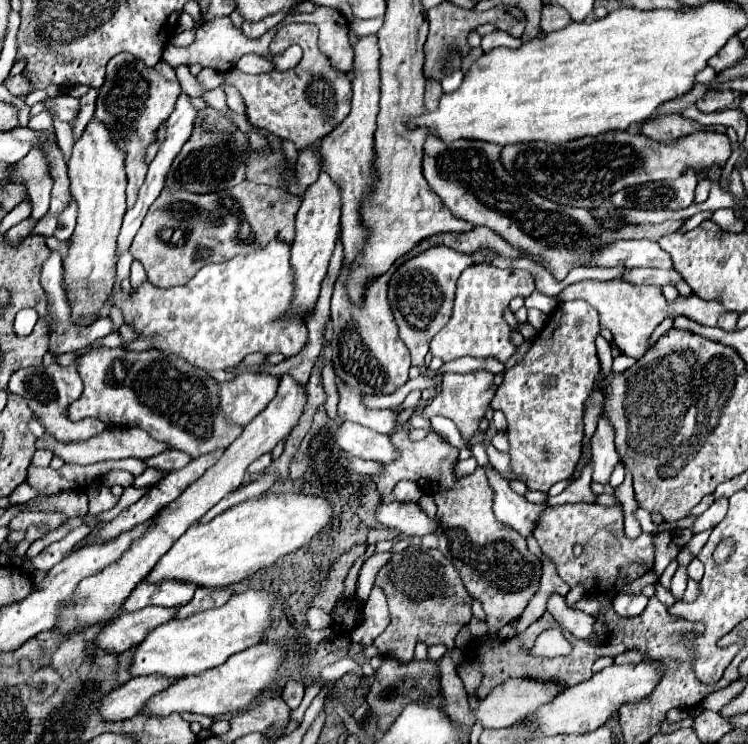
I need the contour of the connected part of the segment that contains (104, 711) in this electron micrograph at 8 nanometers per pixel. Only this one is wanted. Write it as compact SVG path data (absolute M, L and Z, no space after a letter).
M138 676L130 682L122 684L116 692L110 692L100 708L100 716L104 720L116 722L116 720L128 720L136 714L140 714L148 700L174 684L176 678L166 676Z

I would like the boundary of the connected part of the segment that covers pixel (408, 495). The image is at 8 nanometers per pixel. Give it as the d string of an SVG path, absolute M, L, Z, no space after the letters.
M402 480L402 482L398 482L394 486L394 498L396 500L404 500L404 502L412 500L412 502L418 502L420 496L422 496L422 490L420 490L420 486L416 482Z

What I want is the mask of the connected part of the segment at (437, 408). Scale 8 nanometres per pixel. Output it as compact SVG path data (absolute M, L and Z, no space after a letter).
M470 372L470 374L444 374L442 376L442 384L440 384L440 392L438 396L420 412L426 420L430 420L432 416L446 416L450 418L458 430L460 430L460 436L464 442L470 442L470 438L480 430L478 424L480 420L484 418L488 406L490 406L490 400L494 398L494 374L490 372Z

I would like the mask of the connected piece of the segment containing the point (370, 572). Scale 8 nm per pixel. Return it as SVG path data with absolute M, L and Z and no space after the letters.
M390 551L372 555L362 566L356 585L356 598L360 603L365 603L374 586L379 570L390 560Z

